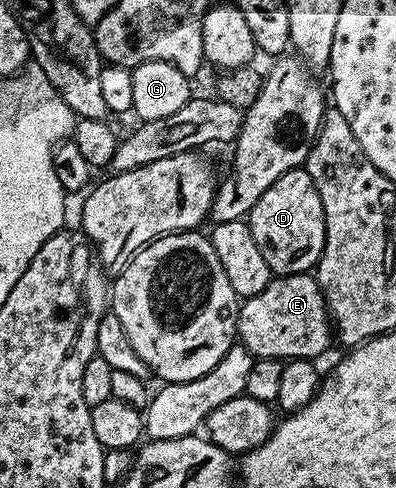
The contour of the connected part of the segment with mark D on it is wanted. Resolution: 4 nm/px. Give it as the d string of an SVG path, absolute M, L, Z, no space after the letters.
M307 168L286 171L286 175L282 175L260 196L258 203L254 203L246 220L250 235L254 235L254 243L258 243L258 251L262 251L266 263L270 263L273 274L285 277L315 270L322 255L326 223L322 199L318 199L314 179L310 179Z

